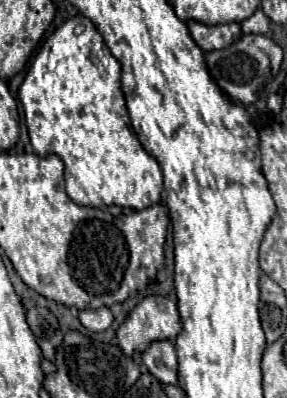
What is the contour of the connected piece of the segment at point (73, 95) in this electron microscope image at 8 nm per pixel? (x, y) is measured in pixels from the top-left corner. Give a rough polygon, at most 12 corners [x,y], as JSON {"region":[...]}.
{"region":[[85,16],[42,44],[18,100],[82,206],[144,210],[162,170],[120,62]]}

